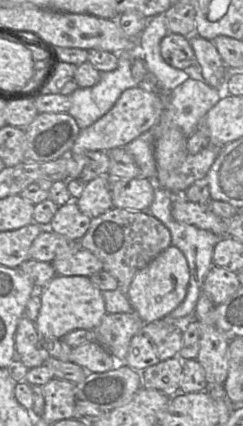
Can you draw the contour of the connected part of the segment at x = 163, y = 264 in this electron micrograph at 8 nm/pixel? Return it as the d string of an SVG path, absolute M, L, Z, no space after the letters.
M171 245L135 274L127 297L133 311L145 323L151 323L163 319L181 304L187 293L189 279L190 271L184 254Z

